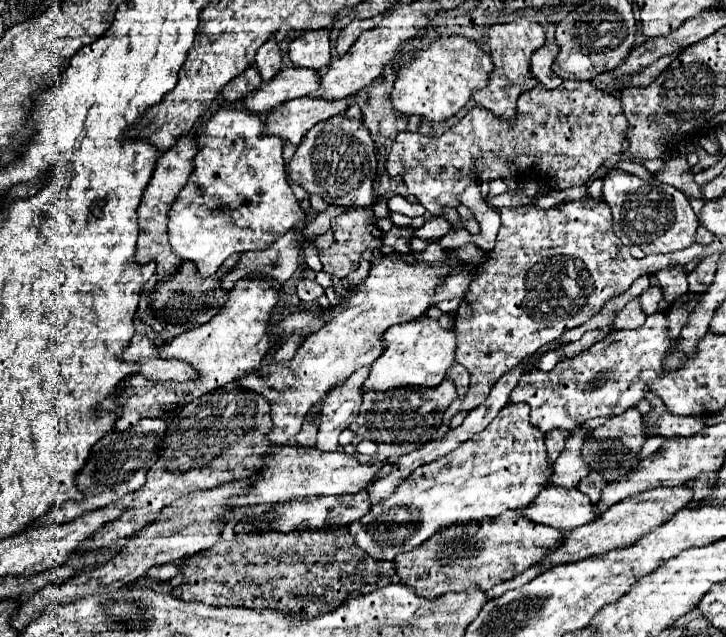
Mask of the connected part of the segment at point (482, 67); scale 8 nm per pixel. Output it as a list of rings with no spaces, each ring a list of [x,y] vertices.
[[[463,36],[439,38],[427,50],[417,52],[415,60],[399,68],[391,96],[393,106],[401,114],[417,114],[431,122],[449,120],[469,102],[473,90],[481,90],[489,84],[493,68],[491,56],[477,42]]]

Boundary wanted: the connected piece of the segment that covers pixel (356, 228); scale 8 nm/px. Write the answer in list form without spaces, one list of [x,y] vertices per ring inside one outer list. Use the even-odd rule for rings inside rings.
[[[345,208],[345,214],[337,216],[335,220],[331,220],[331,230],[333,230],[333,244],[327,250],[319,252],[319,260],[323,264],[323,272],[333,274],[337,278],[345,278],[351,272],[355,272],[359,268],[361,262],[361,254],[363,250],[372,248],[372,250],[381,247],[382,238],[376,239],[371,234],[371,224],[369,220],[373,220],[373,212],[369,208]]]

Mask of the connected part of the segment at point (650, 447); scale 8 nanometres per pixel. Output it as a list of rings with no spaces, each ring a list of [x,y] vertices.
[[[653,436],[653,440],[647,440],[645,444],[643,444],[643,448],[641,448],[641,452],[639,452],[639,458],[647,458],[655,452],[655,448],[659,448],[661,446],[661,442],[663,442],[665,438],[663,436]]]

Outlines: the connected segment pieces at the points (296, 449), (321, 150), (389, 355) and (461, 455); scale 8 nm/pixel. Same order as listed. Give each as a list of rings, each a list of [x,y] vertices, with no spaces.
[[[283,446],[281,454],[273,454],[265,458],[265,466],[259,470],[257,484],[249,488],[245,496],[233,498],[233,508],[251,506],[251,504],[265,504],[265,502],[287,502],[293,498],[311,498],[311,496],[341,496],[341,494],[357,494],[365,490],[377,472],[387,462],[375,464],[359,464],[353,454],[347,452],[321,452],[317,448],[309,450],[303,446]]]
[[[335,116],[313,126],[289,164],[289,178],[309,194],[319,194],[335,206],[373,206],[373,184],[377,172],[375,144],[363,120]]]
[[[423,318],[409,324],[397,324],[385,332],[387,350],[373,362],[363,392],[385,392],[399,386],[437,386],[445,380],[447,370],[455,364],[457,336],[453,330],[441,328],[437,320]]]
[[[507,404],[493,424],[473,436],[473,440],[467,440],[449,456],[411,472],[385,504],[371,506],[365,522],[363,518],[353,522],[349,532],[355,544],[371,558],[395,560],[399,552],[413,550],[447,524],[499,516],[505,510],[529,506],[551,484],[551,474],[553,462],[547,460],[545,436],[529,422],[529,406]]]

